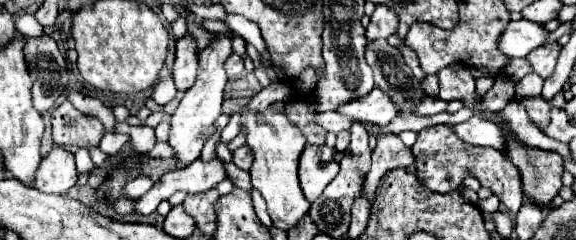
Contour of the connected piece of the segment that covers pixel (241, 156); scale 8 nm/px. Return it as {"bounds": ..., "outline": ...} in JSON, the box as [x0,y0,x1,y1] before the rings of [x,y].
{"bounds":[233,146,253,170],"outline":[[[241,146],[237,150],[233,150],[233,164],[243,168],[243,170],[249,170],[249,164],[253,162],[253,152],[249,152],[247,146]]]}

